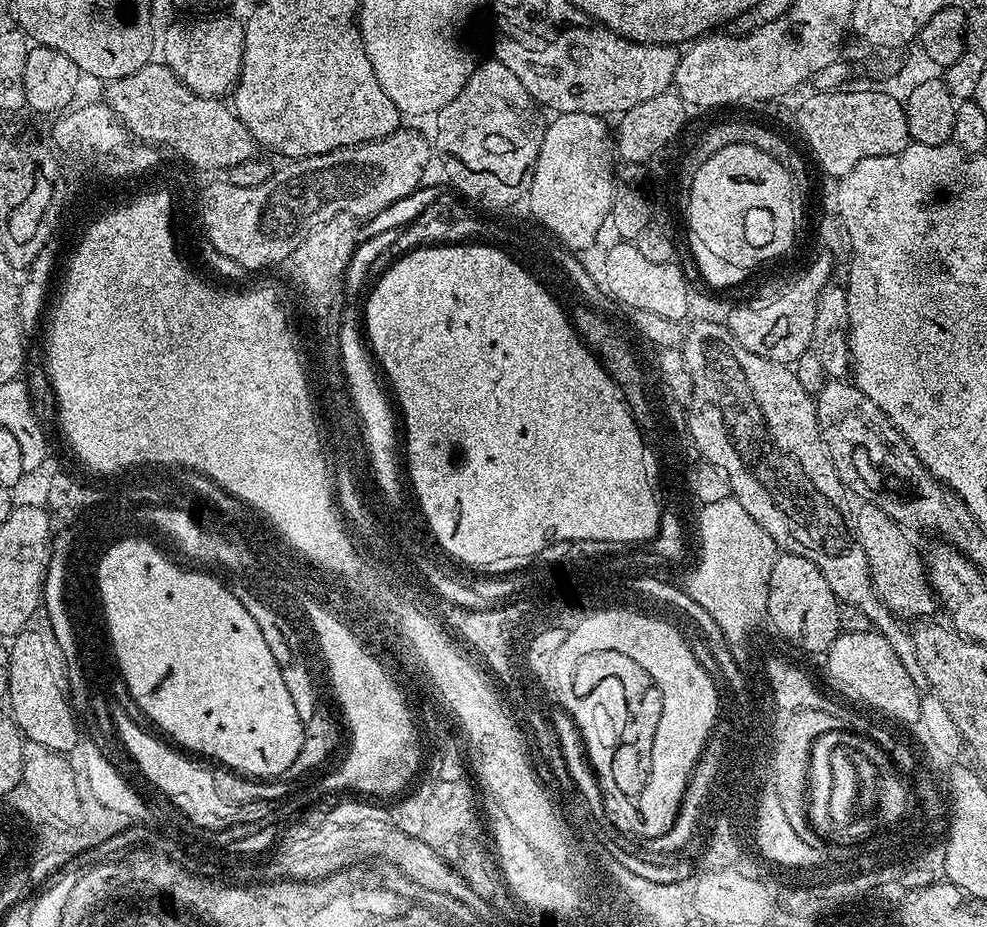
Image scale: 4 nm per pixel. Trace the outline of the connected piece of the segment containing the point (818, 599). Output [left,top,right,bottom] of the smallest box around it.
[767,552,840,653]

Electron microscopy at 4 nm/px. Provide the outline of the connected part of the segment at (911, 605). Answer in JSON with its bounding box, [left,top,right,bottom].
[850,503,938,622]

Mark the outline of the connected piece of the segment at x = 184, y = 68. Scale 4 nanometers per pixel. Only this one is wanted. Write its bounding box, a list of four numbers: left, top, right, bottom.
[158,14,244,97]

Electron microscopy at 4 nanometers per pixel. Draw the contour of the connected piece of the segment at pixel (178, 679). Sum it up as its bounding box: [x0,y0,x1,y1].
[101,546,303,778]

